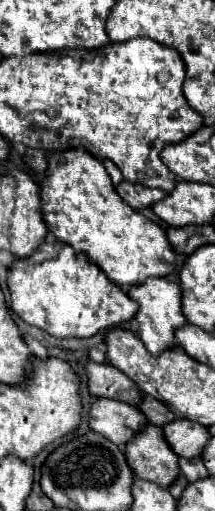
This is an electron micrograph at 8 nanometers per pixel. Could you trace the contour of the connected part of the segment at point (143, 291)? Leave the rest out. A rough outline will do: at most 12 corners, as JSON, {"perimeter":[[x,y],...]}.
{"perimeter":[[149,277],[127,295],[147,351],[175,345],[187,323],[179,285]]}

